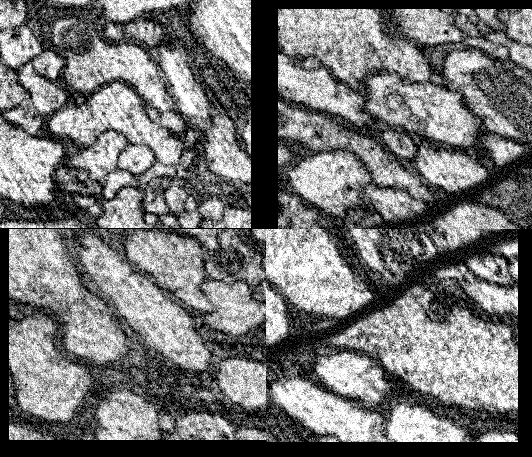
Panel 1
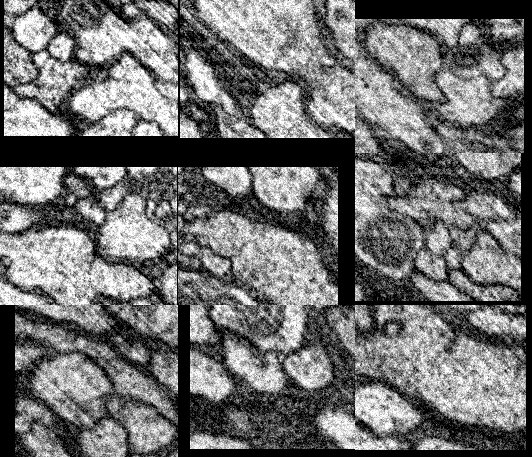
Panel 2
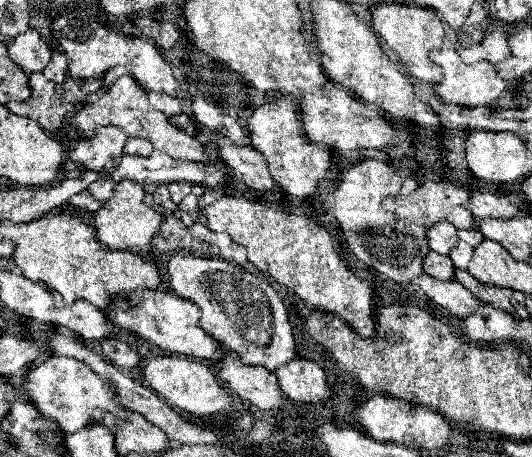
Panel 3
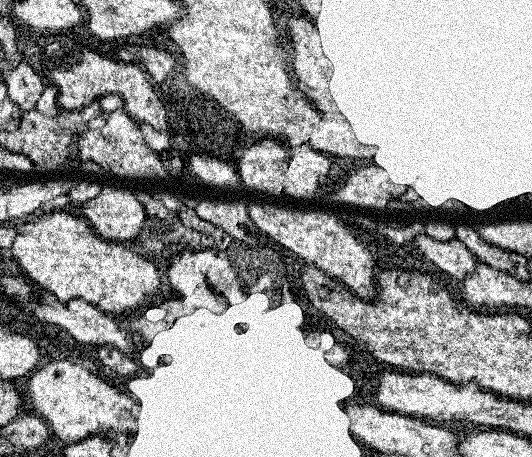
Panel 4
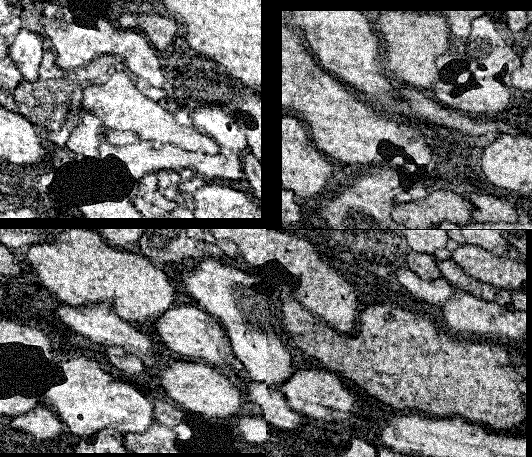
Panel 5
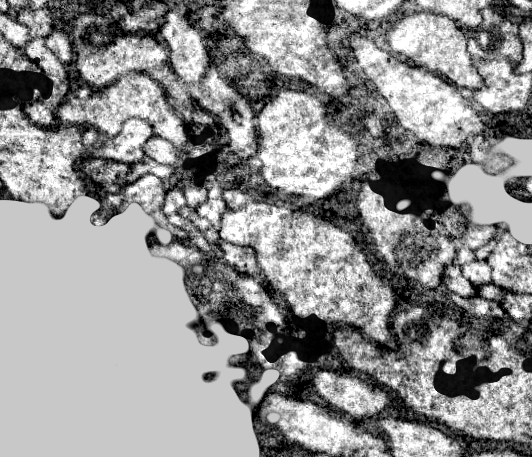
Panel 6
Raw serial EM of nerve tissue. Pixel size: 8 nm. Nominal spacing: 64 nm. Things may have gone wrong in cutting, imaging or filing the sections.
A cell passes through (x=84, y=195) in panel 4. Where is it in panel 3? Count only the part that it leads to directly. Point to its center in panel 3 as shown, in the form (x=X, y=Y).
(x=103, y=189)

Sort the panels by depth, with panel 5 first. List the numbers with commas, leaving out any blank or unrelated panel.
5, 4, 3, 2, 1, 6

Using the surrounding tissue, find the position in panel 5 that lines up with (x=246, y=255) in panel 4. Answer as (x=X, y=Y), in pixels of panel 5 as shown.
(x=239, y=287)

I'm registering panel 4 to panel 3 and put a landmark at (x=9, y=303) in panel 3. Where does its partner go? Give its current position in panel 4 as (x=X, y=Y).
(x=3, y=298)

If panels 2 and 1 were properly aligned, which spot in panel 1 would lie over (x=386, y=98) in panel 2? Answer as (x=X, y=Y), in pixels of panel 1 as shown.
(x=144, y=303)

